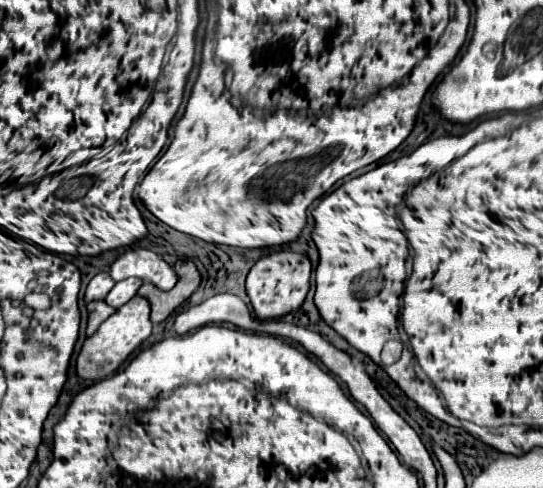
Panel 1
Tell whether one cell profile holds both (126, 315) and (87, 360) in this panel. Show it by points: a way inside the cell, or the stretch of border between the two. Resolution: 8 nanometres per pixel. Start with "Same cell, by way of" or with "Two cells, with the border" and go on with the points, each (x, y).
Same cell, by way of (108, 342)

